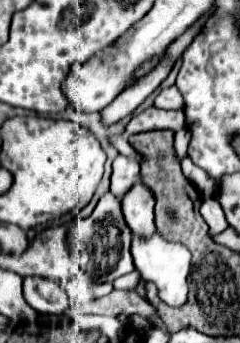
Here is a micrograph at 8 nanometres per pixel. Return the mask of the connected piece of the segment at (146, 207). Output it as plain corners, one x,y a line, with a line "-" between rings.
140,181
122,197
122,211
132,233
148,237
156,231
154,227
154,193

